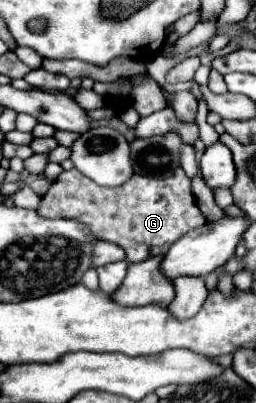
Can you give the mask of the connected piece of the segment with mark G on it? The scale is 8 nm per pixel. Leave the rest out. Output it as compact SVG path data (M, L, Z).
M178 168L178 172L174 172L170 178L134 174L118 188L102 188L82 172L68 170L62 172L42 196L38 214L44 218L76 218L84 222L100 240L122 246L126 250L128 262L144 262L148 258L162 256L178 238L198 226L204 226L204 216L182 168Z

